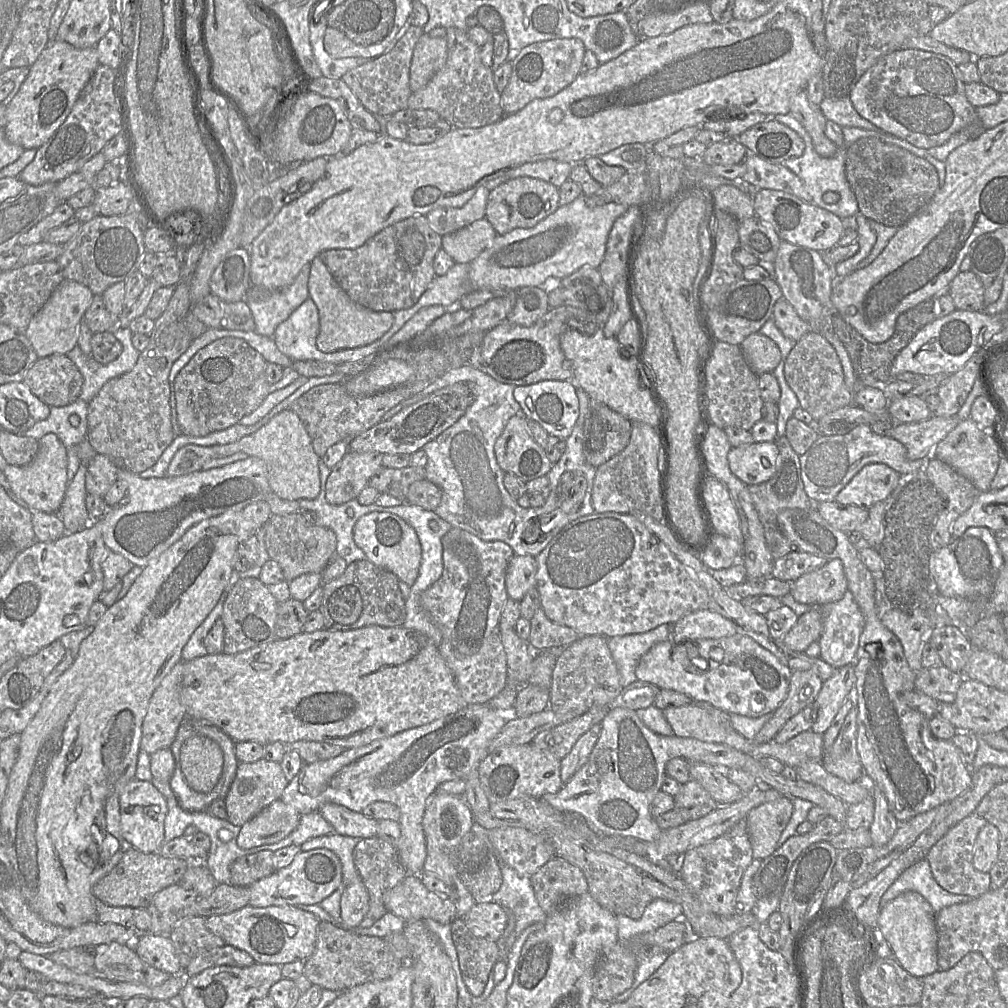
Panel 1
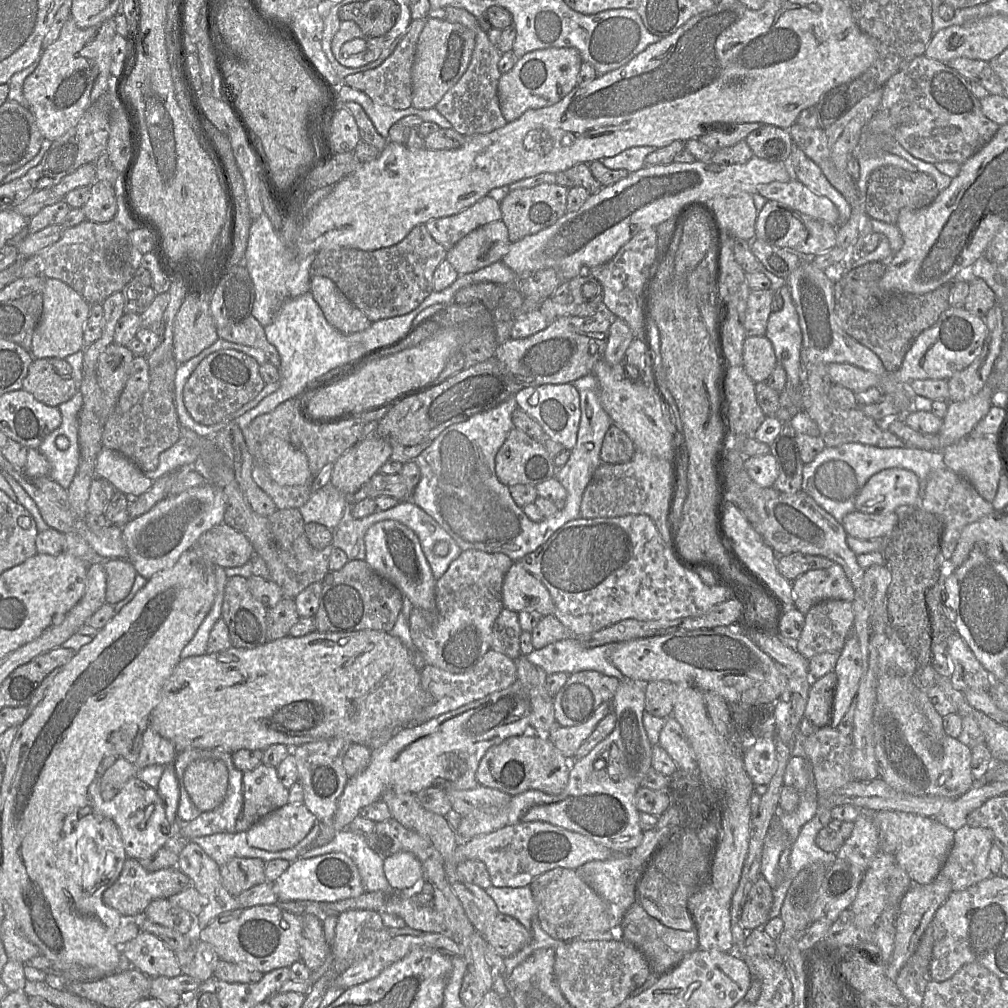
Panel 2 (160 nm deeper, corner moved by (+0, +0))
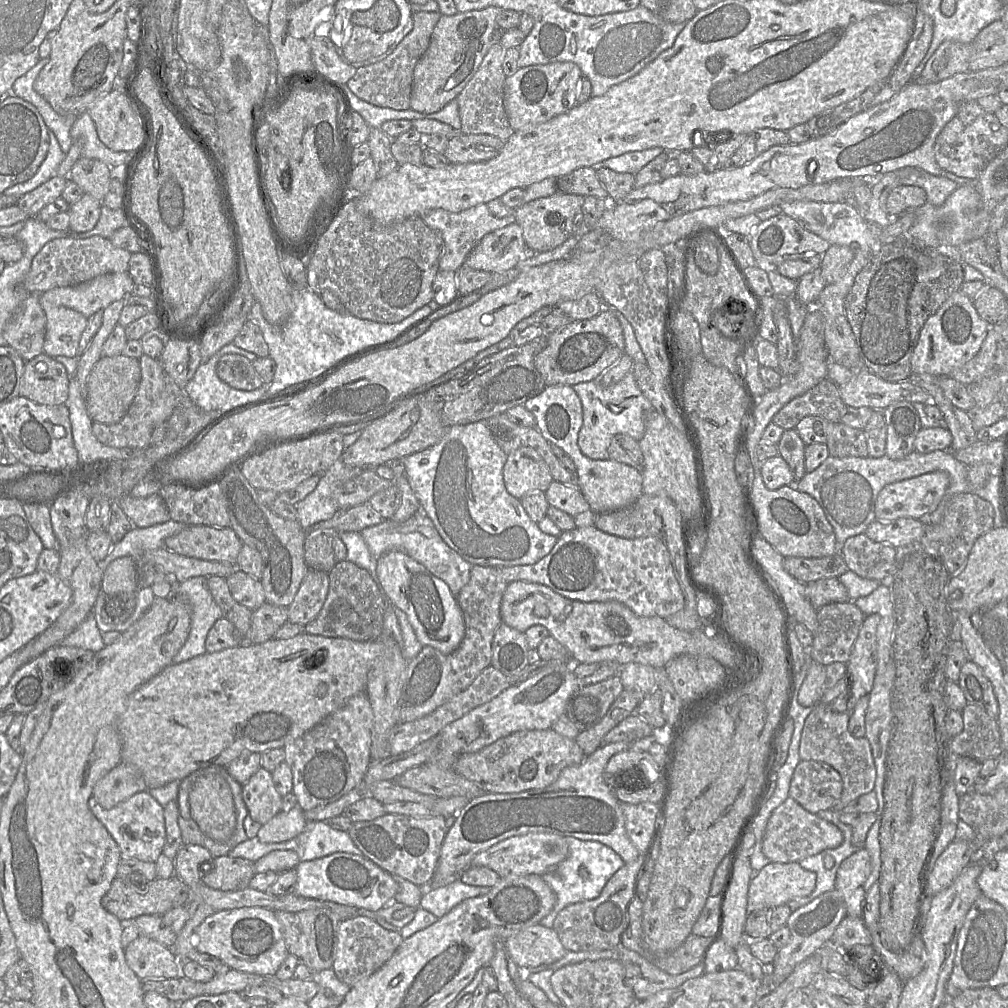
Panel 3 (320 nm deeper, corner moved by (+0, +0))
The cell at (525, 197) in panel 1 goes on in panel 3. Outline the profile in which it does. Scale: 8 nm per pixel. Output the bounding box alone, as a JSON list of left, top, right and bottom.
[513,192,584,253]

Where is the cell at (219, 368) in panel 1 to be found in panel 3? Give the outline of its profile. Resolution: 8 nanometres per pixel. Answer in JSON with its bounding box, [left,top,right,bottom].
[216,354,264,391]

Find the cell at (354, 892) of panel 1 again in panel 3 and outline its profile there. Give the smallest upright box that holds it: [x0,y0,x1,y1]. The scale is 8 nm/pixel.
[333,916,403,987]

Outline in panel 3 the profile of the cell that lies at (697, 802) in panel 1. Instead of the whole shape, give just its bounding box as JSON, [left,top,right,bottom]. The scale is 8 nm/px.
[552,854,642,951]

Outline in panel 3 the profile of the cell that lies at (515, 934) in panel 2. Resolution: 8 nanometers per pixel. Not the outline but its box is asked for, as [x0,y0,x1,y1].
[504,924,567,968]

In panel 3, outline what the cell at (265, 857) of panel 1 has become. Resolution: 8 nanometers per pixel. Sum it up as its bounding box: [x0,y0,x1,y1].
[202,856,255,891]

